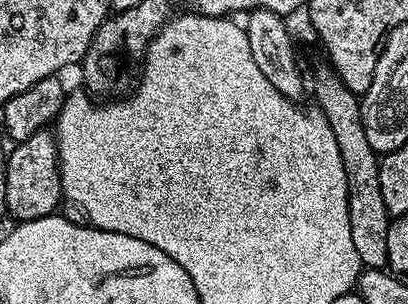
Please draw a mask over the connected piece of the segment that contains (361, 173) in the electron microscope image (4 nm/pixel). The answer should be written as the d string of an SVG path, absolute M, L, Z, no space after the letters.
M323 63L316 69L316 82L311 82L310 89L316 92L315 104L326 115L330 131L338 142L338 152L342 154L342 167L346 167L346 187L348 188L348 206L350 207L350 236L358 250L358 259L366 269L384 269L388 264L386 235L390 224L390 214L386 211L386 199L382 199L380 182L380 157L370 147L366 139L366 127L362 123L360 110L361 98L351 93L342 83L331 64Z

